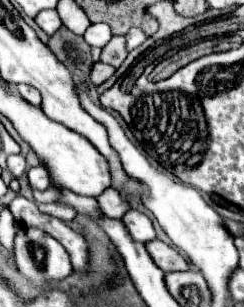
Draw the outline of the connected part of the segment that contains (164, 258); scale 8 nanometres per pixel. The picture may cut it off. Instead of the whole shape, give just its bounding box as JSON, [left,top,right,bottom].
[145,239,191,273]

